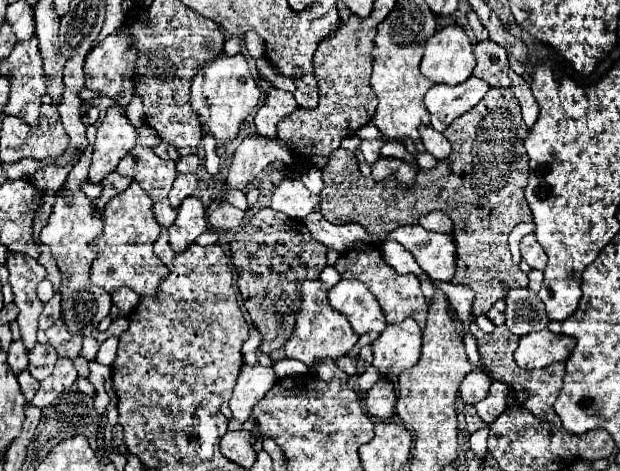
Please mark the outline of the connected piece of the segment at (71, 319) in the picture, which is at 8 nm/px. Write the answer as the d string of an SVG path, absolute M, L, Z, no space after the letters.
M88 146L87 150L81 154L81 160L73 166L67 182L65 182L65 190L73 192L73 204L67 206L65 200L61 198L61 194L57 196L53 214L49 218L49 224L41 230L41 244L47 244L51 248L53 258L57 260L57 266L61 270L61 318L67 324L67 330L71 334L81 334L81 336L91 336L93 328L97 328L97 324L109 314L111 310L111 298L107 292L93 292L91 288L91 280L89 280L89 272L91 272L91 262L95 258L95 250L93 250L93 242L95 238L101 234L103 230L103 222L99 214L93 214L93 202L91 198L87 198L81 192L81 182L85 182L85 174L89 170L91 163L93 147Z

